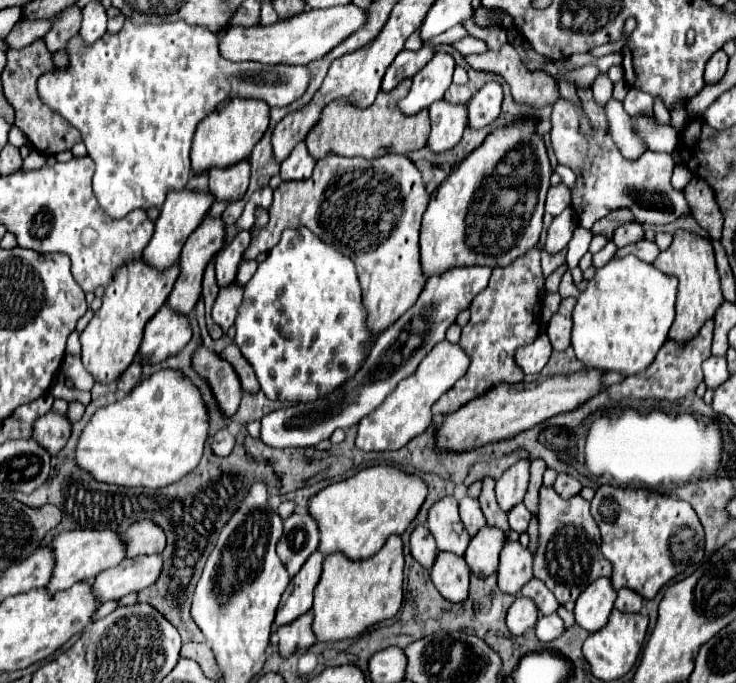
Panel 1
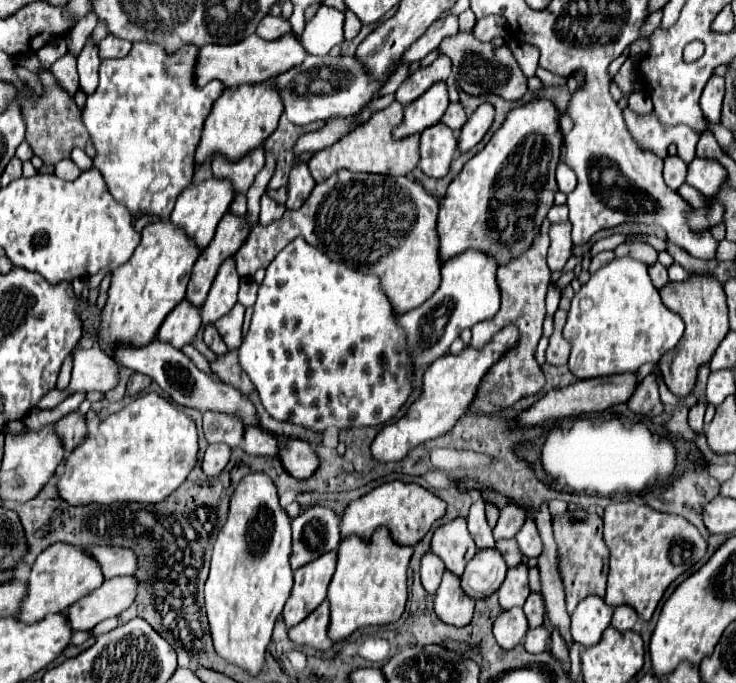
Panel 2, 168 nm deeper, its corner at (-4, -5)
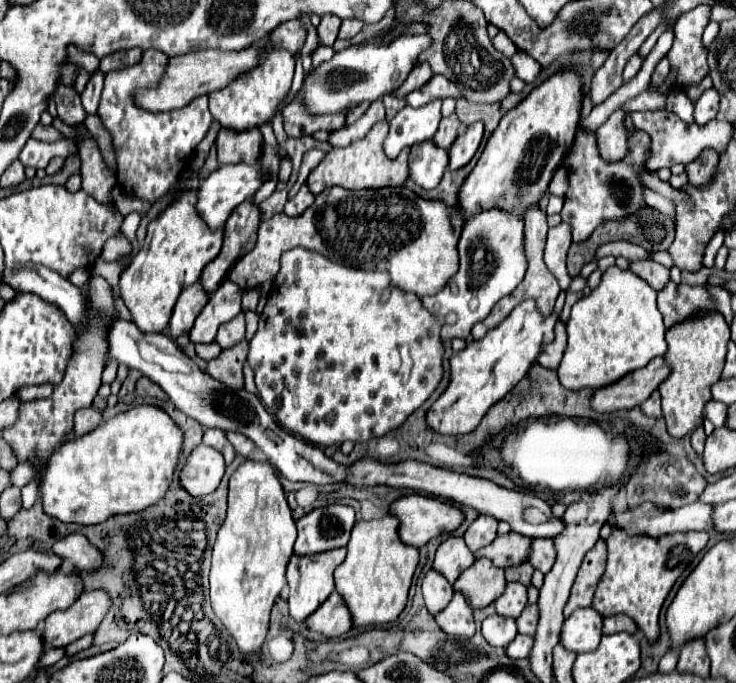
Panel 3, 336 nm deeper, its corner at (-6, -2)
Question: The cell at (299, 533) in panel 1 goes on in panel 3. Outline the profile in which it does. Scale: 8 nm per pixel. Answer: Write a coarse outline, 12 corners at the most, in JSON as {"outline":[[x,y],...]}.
{"outline":[[328,505],[296,521],[294,553],[346,547],[356,513]]}

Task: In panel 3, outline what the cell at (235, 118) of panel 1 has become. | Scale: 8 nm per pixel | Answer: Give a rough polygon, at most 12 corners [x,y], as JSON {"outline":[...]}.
{"outline":[[278,45],[252,73],[208,95],[222,127],[272,121],[296,57]]}

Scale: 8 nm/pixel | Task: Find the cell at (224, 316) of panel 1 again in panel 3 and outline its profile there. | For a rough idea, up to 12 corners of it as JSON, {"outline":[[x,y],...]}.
{"outline":[[244,313],[220,325],[216,343],[226,349],[244,339]]}

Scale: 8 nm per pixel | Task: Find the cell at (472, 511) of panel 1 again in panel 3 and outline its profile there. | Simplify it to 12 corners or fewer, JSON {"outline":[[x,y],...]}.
{"outline":[[480,515],[464,533],[470,551],[490,545],[498,521]]}

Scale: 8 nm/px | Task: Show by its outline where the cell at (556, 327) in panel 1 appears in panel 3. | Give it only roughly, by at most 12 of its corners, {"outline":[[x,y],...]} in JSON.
{"outline":[[554,327],[554,341],[542,347],[536,363],[556,369],[566,349],[566,327]]}

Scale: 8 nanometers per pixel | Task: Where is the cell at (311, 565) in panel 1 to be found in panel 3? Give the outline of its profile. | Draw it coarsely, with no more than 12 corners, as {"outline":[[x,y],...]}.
{"outline":[[346,549],[292,555],[290,617],[304,621],[334,591]]}

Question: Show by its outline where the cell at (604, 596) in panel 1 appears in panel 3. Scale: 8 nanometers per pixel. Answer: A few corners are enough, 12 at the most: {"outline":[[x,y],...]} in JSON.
{"outline":[[576,609],[562,627],[560,643],[574,653],[594,651],[602,617]]}

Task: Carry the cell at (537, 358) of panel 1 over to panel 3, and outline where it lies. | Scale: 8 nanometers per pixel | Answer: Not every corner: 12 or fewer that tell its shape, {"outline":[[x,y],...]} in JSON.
{"outline":[[532,299],[452,355],[430,407],[444,435],[478,427],[554,337]]}

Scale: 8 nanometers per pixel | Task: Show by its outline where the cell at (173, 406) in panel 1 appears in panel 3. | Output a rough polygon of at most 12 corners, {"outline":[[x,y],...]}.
{"outline":[[154,405],[52,453],[44,513],[78,525],[164,497],[182,431]]}

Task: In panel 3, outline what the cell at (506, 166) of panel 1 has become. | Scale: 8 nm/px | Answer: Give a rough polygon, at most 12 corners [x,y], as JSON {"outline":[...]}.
{"outline":[[562,69],[508,111],[460,189],[464,219],[524,215],[576,137]]}

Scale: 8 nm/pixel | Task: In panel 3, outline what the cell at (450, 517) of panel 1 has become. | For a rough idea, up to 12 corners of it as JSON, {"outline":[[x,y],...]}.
{"outline":[[462,537],[436,551],[434,571],[450,583],[474,563]]}

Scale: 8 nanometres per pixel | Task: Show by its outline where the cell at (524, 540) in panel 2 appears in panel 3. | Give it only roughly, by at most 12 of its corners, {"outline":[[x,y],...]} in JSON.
{"outline":[[532,539],[530,563],[548,573],[556,561],[552,539]]}

